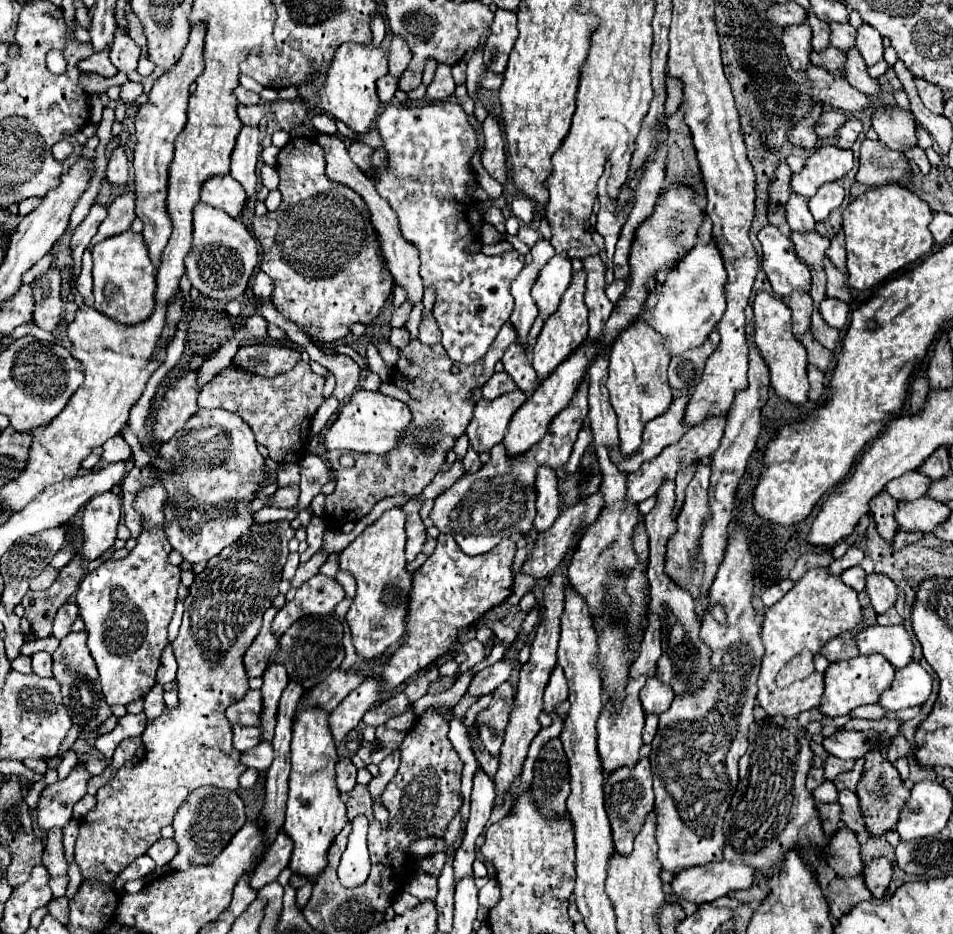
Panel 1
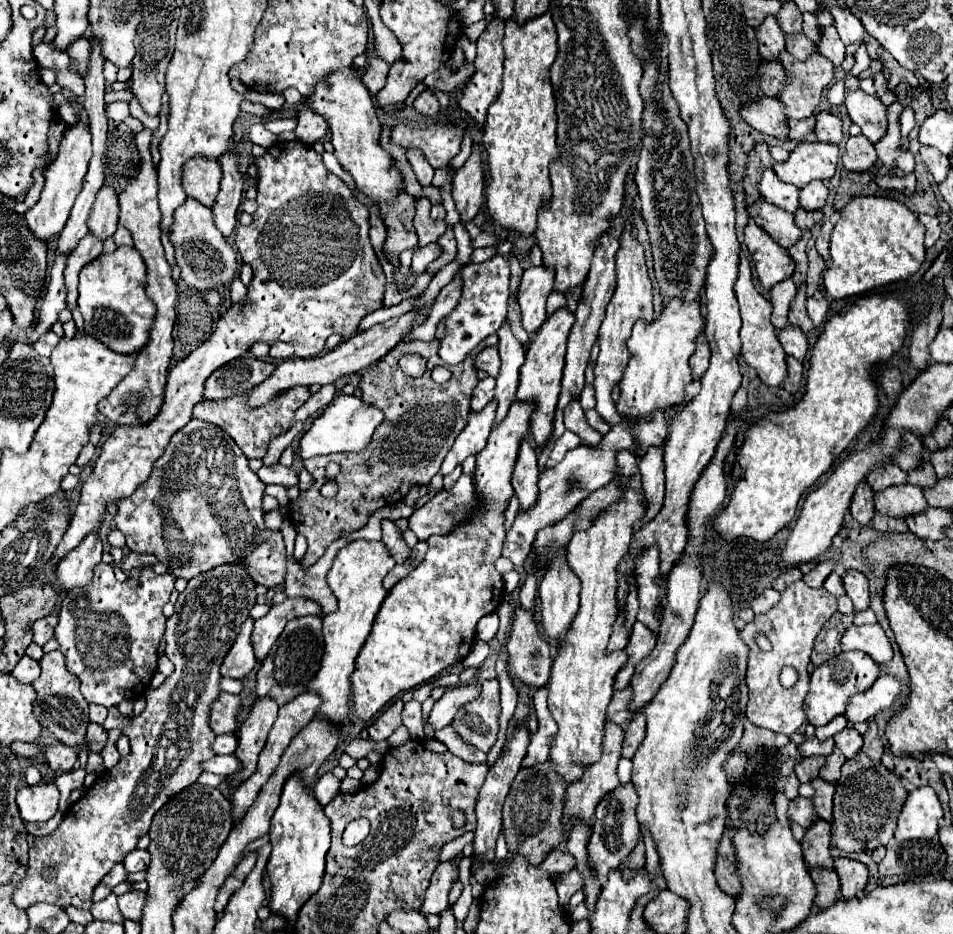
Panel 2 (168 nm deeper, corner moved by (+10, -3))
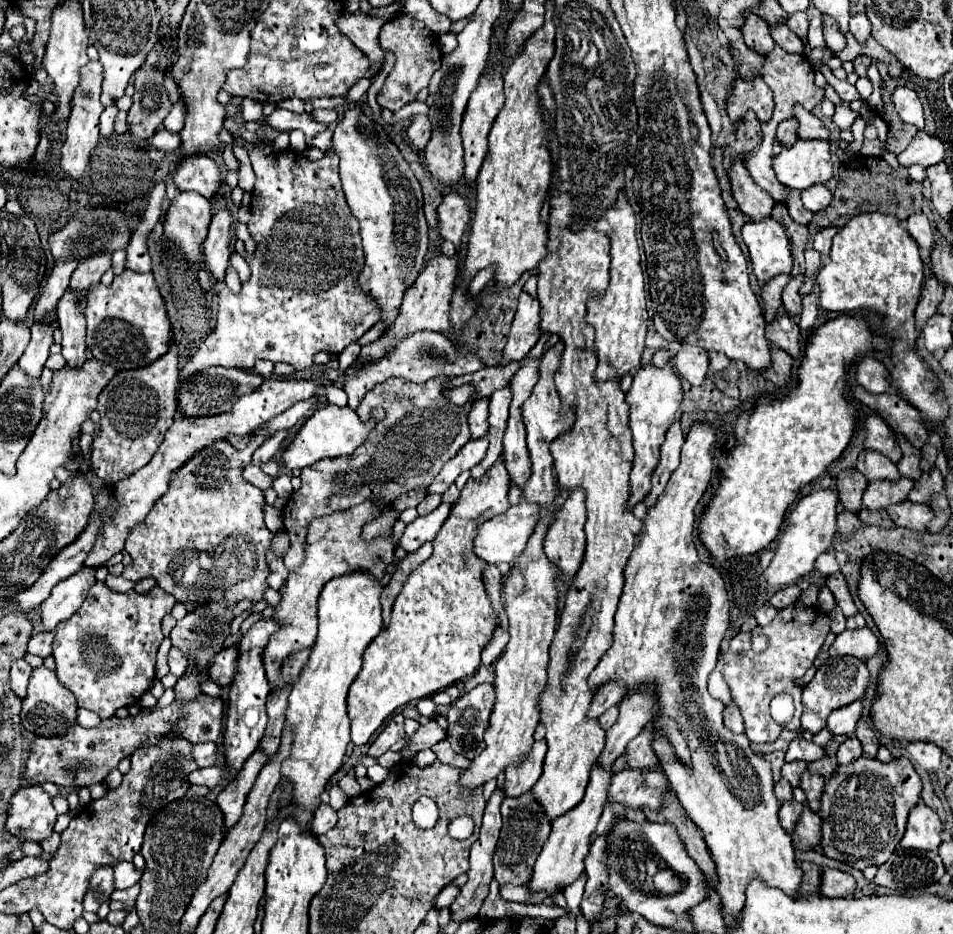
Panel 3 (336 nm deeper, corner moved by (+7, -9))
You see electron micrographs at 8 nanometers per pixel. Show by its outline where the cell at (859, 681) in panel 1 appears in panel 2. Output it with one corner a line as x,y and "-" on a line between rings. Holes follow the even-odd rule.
843,651
833,659
825,661
823,665
815,667
809,681
809,693
803,703
807,721
815,727
827,725
833,717
845,711
845,703
851,695
867,691
877,677
879,677
879,665
873,663
873,659
869,659
869,655
865,655
863,651

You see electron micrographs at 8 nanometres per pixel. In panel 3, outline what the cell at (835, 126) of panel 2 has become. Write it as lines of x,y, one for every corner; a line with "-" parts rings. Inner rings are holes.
796,105
794,115
796,115
798,123
800,123
800,127
798,127
798,137
800,139
826,139
826,141
830,139
828,127
818,117
814,117
810,111

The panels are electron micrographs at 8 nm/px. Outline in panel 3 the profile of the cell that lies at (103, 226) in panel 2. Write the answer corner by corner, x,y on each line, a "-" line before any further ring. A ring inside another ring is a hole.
96,253
96,257
84,257
84,261
78,263
76,271
70,277
70,289
80,291
84,299
88,287
100,281
104,271
110,267
110,261
112,261
110,253

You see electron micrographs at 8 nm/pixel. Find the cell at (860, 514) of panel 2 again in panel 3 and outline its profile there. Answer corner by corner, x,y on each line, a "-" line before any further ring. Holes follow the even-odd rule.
842,471
838,475
836,489
840,493
840,503
850,511
858,513
862,509
862,493
868,487
868,481
862,477
860,471

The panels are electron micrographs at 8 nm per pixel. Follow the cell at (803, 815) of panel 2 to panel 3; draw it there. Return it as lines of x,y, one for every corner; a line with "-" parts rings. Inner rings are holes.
794,799
782,803
780,823
782,823
782,827
784,827
788,833
792,833
792,829
796,827
796,821
800,819
802,809
804,809
804,803
798,803
798,801
794,801

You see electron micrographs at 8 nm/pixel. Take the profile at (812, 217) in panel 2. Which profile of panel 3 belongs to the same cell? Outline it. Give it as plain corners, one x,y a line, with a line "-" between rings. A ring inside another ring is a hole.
790,191
792,195
786,199
786,207
788,207
788,213
790,217
796,221
796,223
802,223
802,225
810,225
812,223
812,213
808,213
808,209
804,209
802,201
800,201
800,193
798,191

